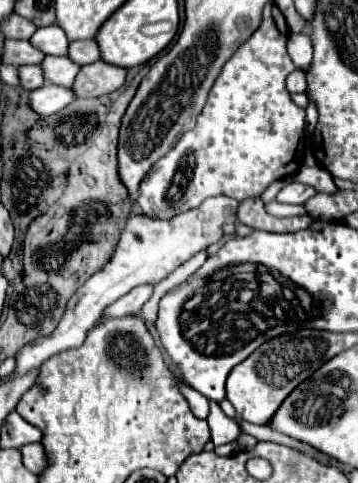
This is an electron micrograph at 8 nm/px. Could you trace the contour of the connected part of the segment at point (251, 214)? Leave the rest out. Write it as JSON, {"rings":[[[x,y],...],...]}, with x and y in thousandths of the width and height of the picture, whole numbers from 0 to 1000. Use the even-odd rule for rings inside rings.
{"rings":[[[721,408],[670,420],[665,458],[704,474],[732,474],[732,478],[760,478],[760,482],[816,482],[816,478],[860,474],[860,466],[872,466],[872,453],[860,445],[799,449],[799,453],[749,445],[737,437],[737,420]]]}

